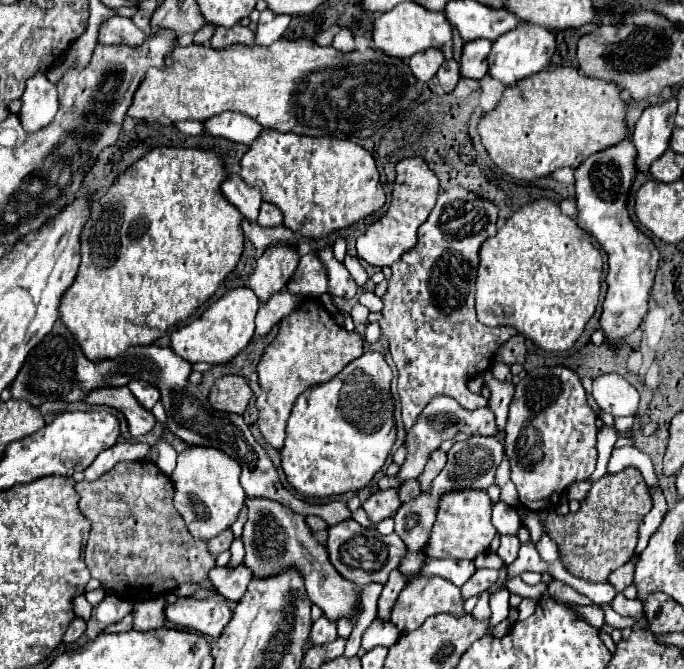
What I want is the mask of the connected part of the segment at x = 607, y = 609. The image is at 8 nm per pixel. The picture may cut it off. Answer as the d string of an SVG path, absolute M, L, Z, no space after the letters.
M600 605L599 607L604 611L605 621L609 626L611 626L611 628L619 628L619 630L623 630L623 628L631 628L631 626L635 624L635 618L612 613L610 605Z

